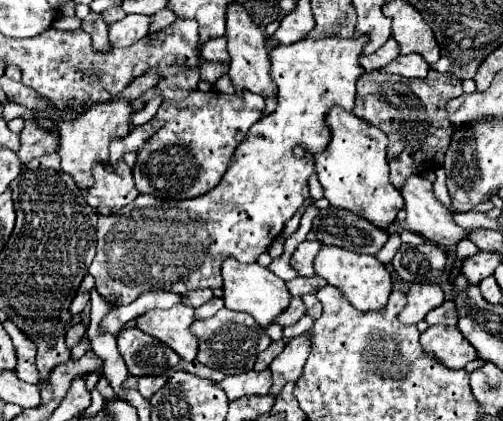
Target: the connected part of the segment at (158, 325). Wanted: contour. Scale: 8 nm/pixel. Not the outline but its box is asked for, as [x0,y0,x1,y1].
[136,303,198,361]

